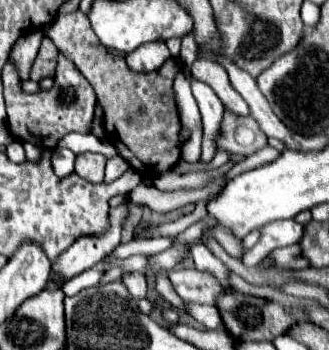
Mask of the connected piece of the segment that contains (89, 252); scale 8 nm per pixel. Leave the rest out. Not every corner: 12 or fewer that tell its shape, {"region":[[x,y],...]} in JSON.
{"region":[[126,200],[110,210],[104,234],[80,236],[52,264],[50,282],[70,280],[120,244]]}

